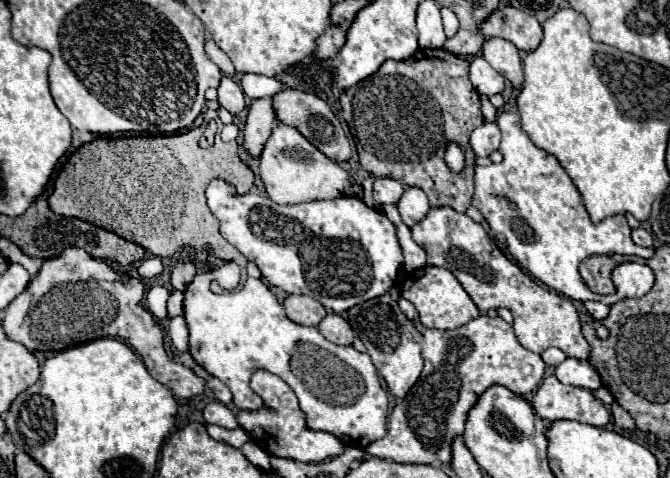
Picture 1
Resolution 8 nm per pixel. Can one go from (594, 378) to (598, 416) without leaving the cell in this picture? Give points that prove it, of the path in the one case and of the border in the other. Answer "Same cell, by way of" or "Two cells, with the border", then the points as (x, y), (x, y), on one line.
Two cells, with the border (551, 372), (558, 378), (558, 381), (560, 381), (560, 383), (564, 383), (564, 385), (583, 387), (584, 389), (589, 389), (590, 391), (595, 392)

